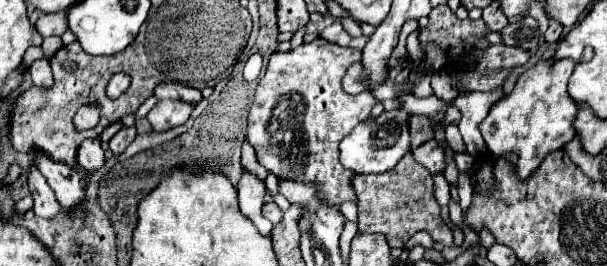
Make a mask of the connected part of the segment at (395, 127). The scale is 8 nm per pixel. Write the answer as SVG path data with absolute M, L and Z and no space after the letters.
M395 109L395 111L383 111L377 119L367 119L359 123L339 145L341 165L357 175L391 171L399 163L399 159L411 149L407 119L409 113L405 109Z

